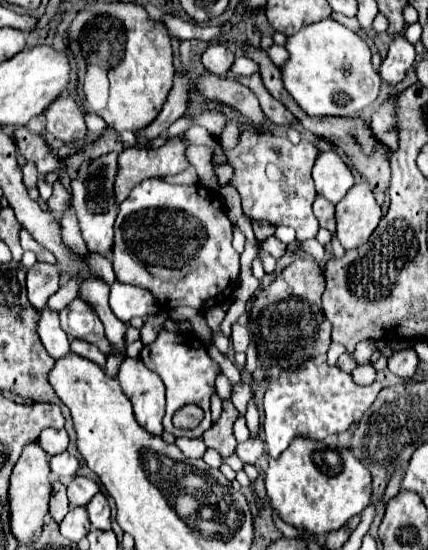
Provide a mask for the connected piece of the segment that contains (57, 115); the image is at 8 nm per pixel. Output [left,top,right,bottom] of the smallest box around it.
[44,95,86,143]

